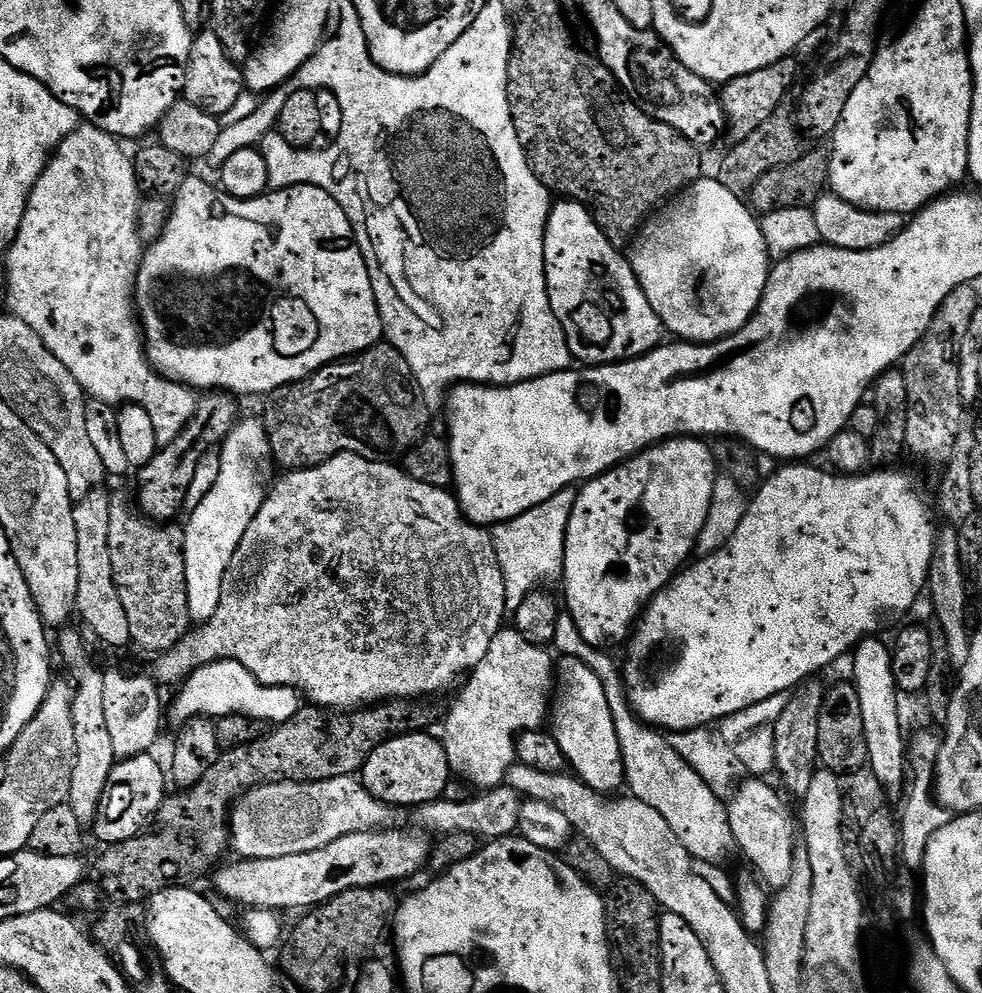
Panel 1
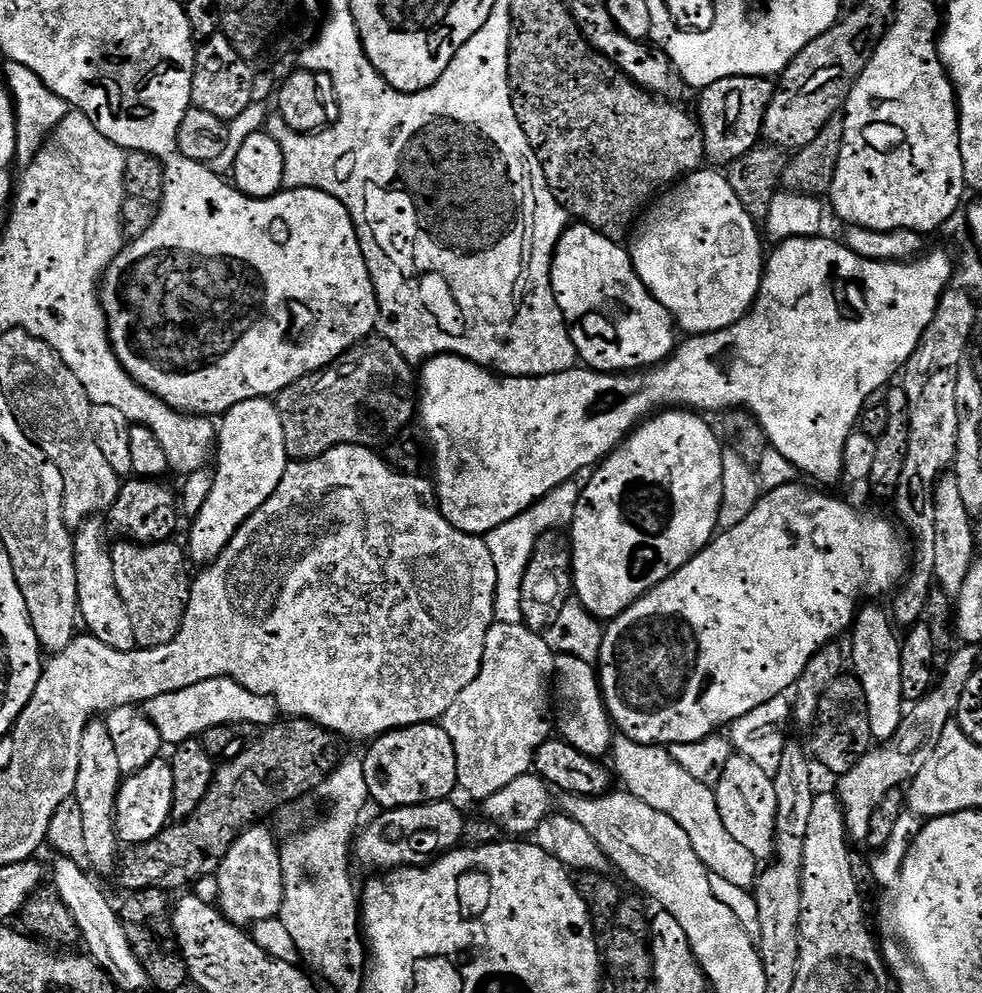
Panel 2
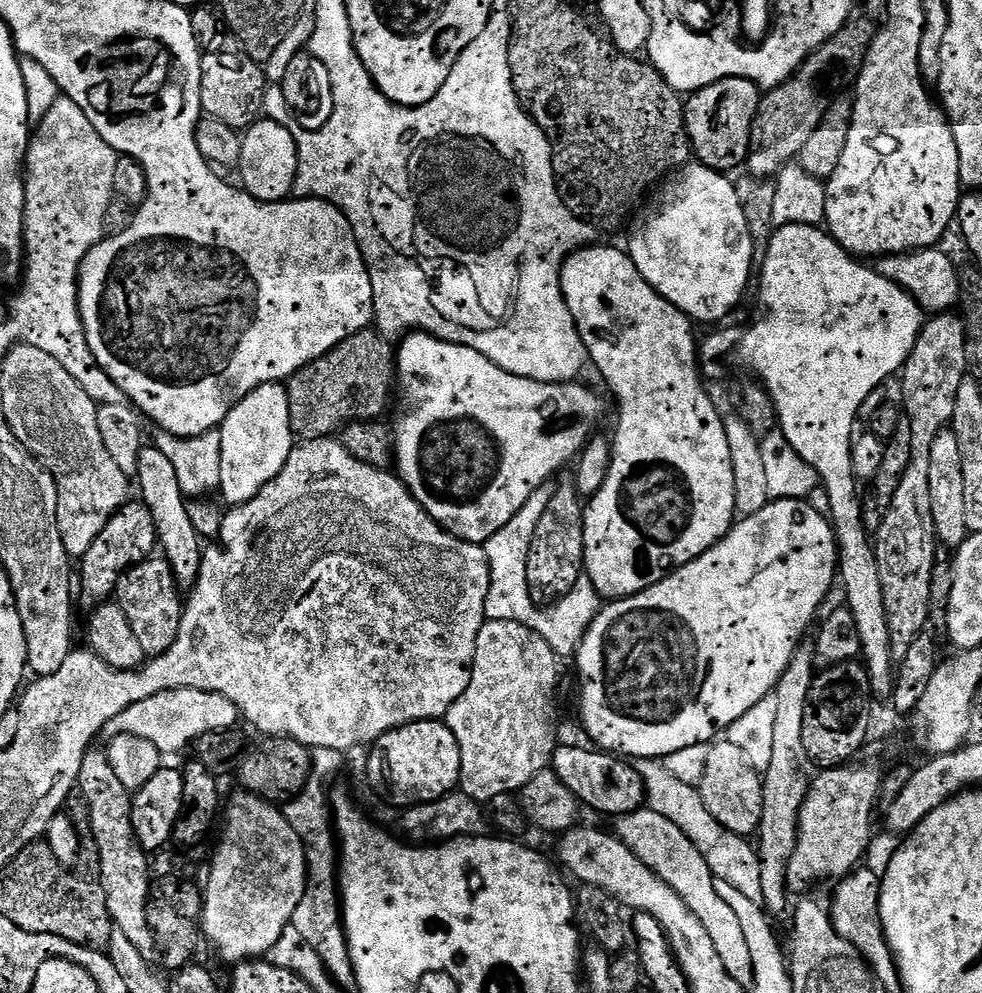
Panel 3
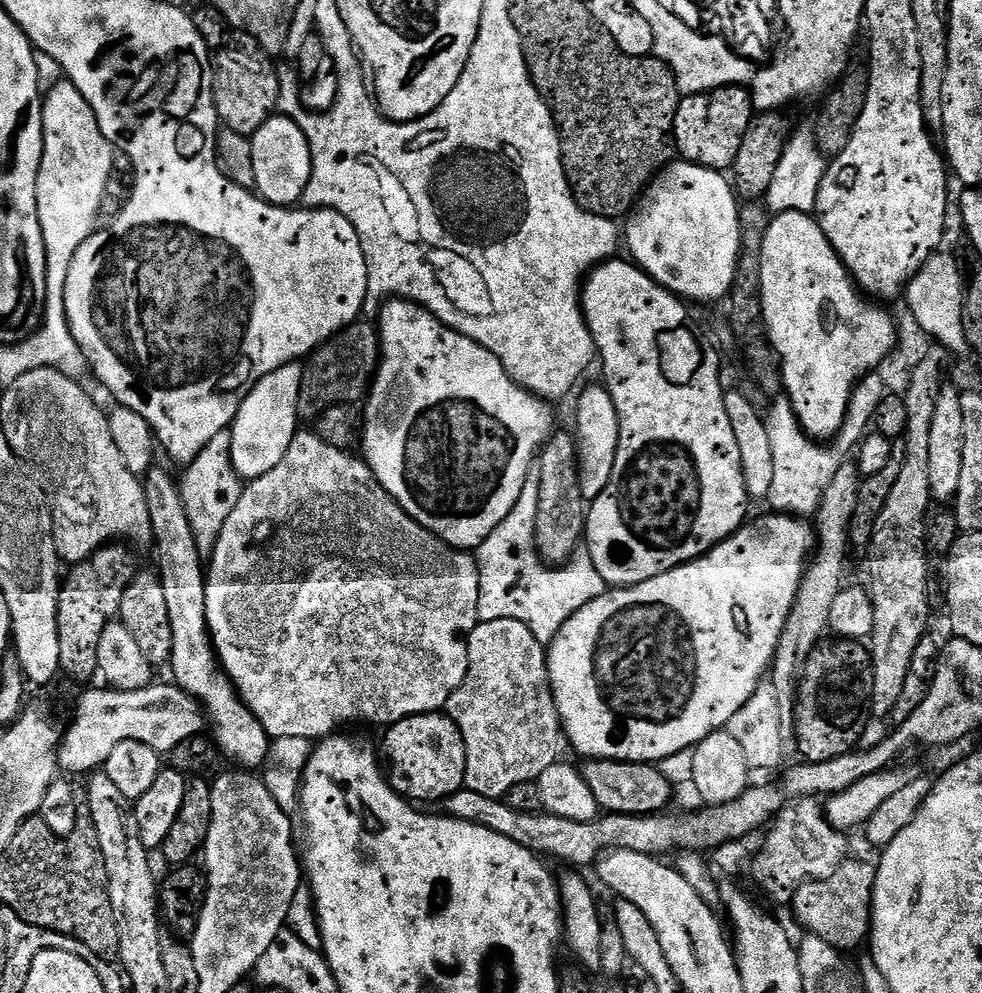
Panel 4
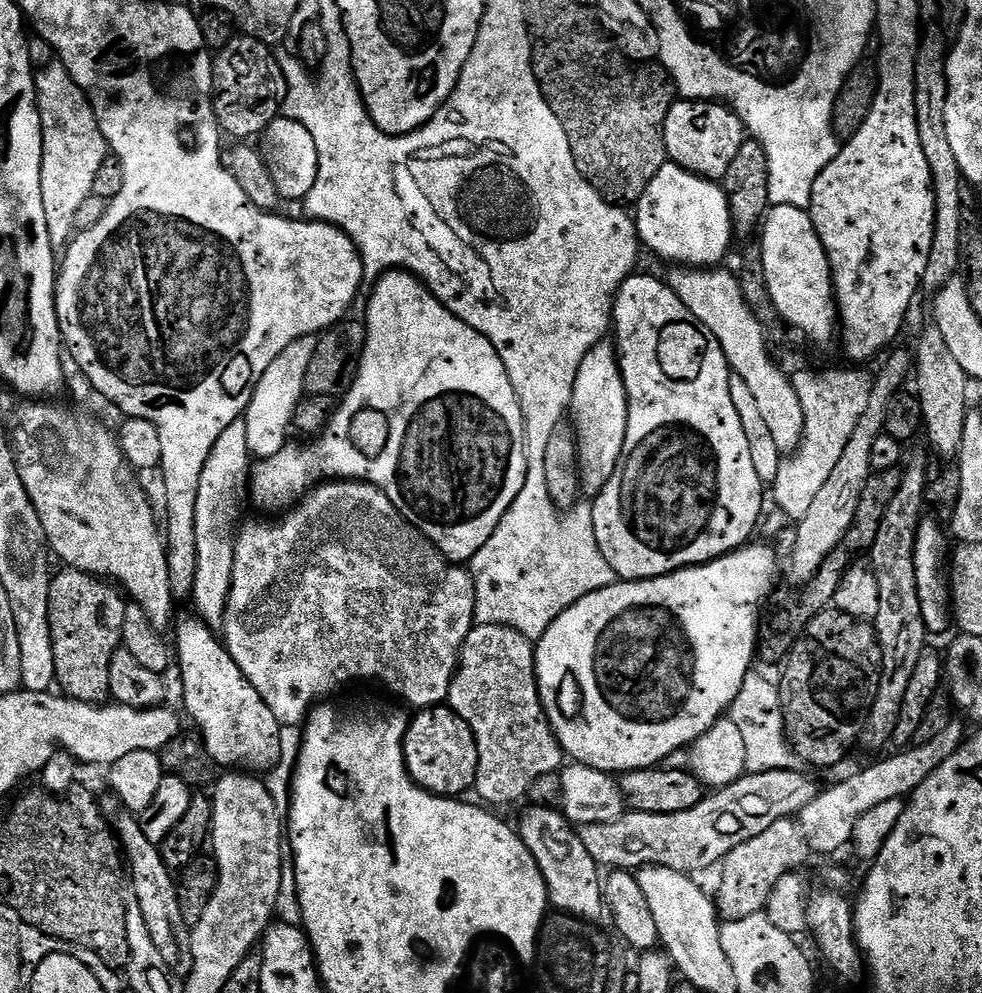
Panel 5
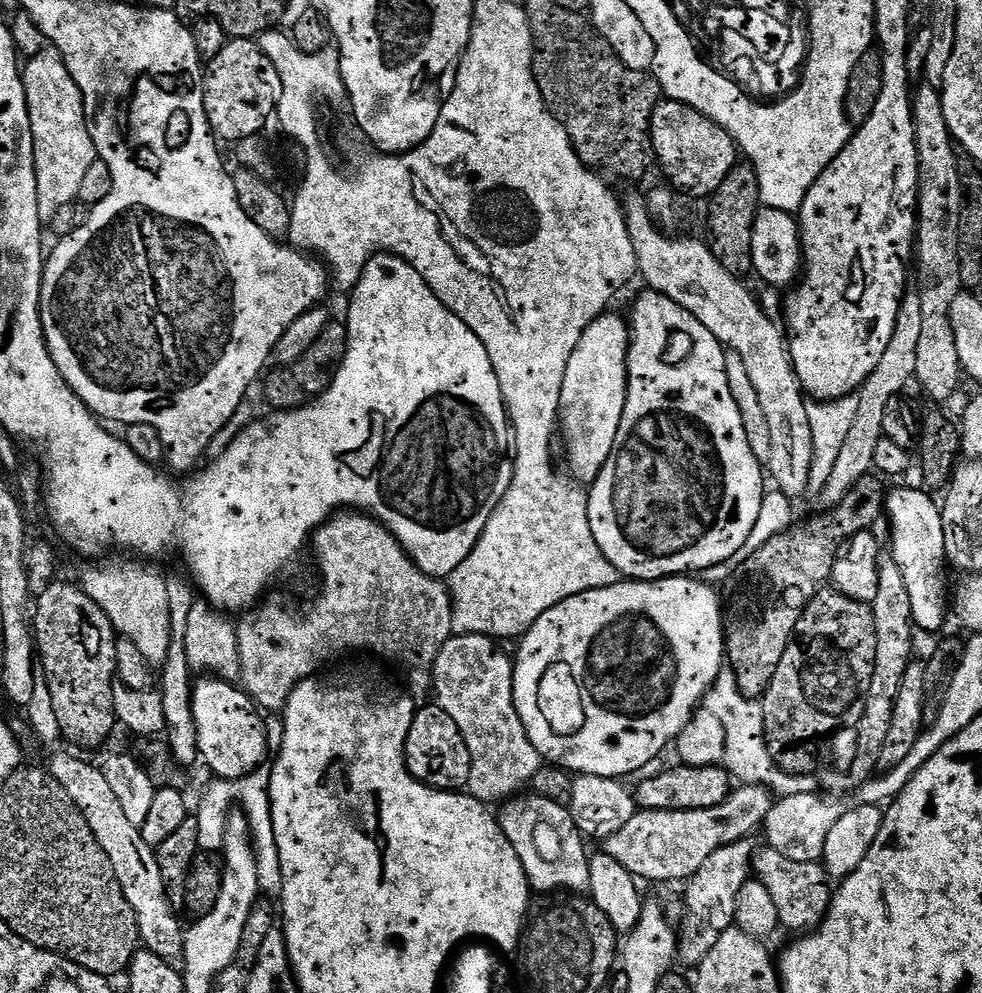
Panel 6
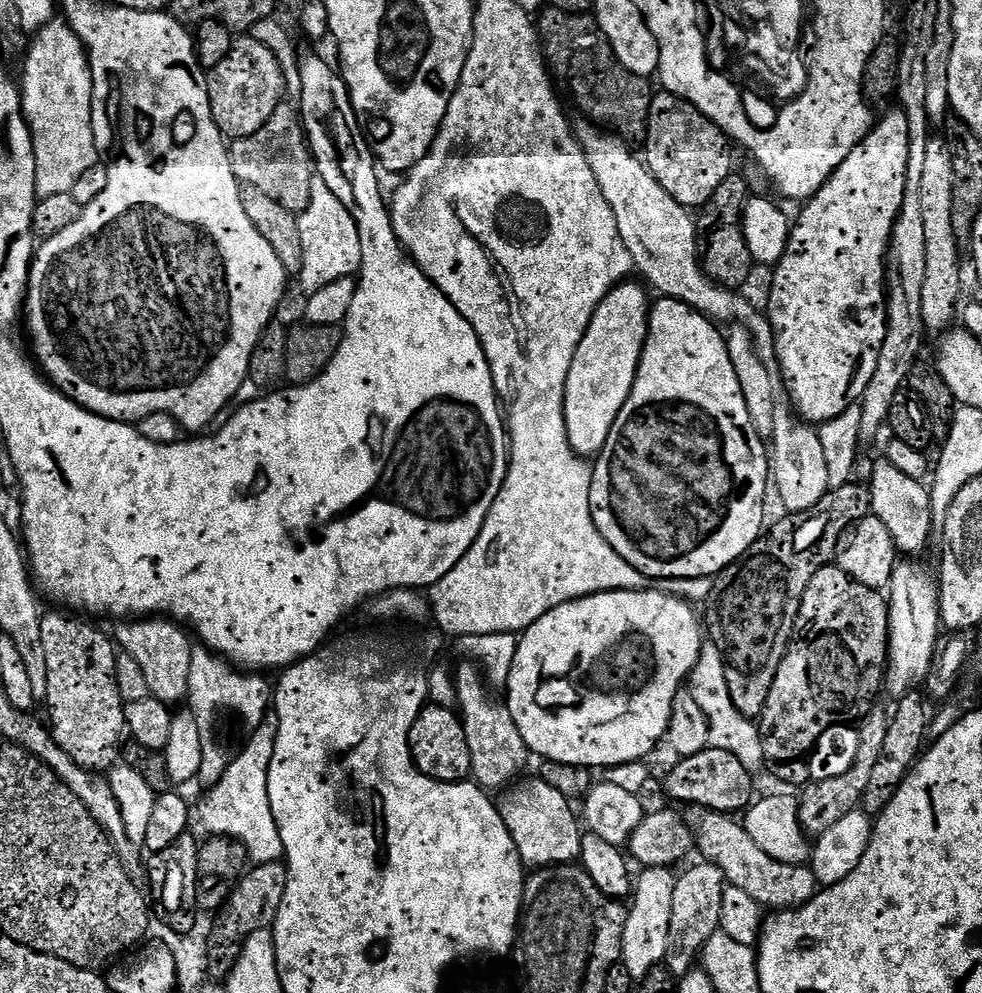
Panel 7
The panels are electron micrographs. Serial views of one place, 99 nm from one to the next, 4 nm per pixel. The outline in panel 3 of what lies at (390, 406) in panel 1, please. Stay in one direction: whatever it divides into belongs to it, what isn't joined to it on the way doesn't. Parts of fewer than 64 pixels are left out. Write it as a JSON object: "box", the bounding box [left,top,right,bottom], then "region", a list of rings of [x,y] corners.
{"box":[288,330,396,441],"region":[[[375,330],[356,332],[348,336],[338,346],[334,346],[324,356],[319,356],[305,368],[299,368],[295,374],[288,377],[288,401],[290,402],[290,426],[293,437],[301,441],[322,440],[332,438],[339,433],[345,424],[356,420],[379,421],[380,416],[388,408],[388,399],[394,396],[394,381],[396,379],[396,352],[387,339]]]}

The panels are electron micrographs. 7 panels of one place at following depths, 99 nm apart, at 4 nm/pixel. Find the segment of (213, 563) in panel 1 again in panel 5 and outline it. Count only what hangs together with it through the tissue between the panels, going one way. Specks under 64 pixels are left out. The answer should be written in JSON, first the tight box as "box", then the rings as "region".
{"box":[242,335,320,461],"region":[[[314,335],[303,336],[290,342],[290,346],[286,346],[286,350],[282,350],[282,354],[278,354],[278,358],[270,362],[266,374],[262,374],[252,395],[252,401],[248,403],[248,410],[242,417],[246,422],[248,451],[257,461],[278,454],[284,449],[284,445],[289,443],[288,432],[290,433],[292,428],[294,410],[306,395],[306,370],[310,370],[310,361],[314,358],[314,350],[318,350],[319,341],[320,336]]]}

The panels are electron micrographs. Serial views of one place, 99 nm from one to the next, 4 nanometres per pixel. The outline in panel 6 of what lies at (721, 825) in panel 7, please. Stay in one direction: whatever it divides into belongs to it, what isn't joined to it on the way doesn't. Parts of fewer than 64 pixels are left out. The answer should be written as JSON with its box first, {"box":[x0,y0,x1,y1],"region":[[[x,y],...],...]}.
{"box":[754,846,834,934],"region":[[[771,846],[757,851],[754,856],[754,872],[760,883],[770,890],[774,898],[774,906],[778,913],[778,920],[784,924],[792,934],[804,934],[809,930],[819,928],[828,913],[834,895],[834,884],[820,862],[794,862],[794,858],[786,858]]]}

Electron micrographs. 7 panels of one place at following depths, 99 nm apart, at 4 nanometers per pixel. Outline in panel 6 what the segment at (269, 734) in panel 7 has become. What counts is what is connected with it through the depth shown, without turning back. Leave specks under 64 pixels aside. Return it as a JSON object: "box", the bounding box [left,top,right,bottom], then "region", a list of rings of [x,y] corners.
{"box":[194,770,282,898],"region":[[[257,770],[251,776],[242,777],[241,780],[213,779],[211,781],[213,784],[205,790],[204,797],[200,800],[200,809],[195,809],[194,815],[198,822],[198,842],[201,849],[206,852],[220,852],[228,832],[228,817],[237,807],[236,800],[240,800],[239,807],[248,818],[248,828],[258,862],[261,893],[279,898],[282,894],[282,866],[274,838],[272,802],[268,798],[269,777],[262,773],[263,771]]]}

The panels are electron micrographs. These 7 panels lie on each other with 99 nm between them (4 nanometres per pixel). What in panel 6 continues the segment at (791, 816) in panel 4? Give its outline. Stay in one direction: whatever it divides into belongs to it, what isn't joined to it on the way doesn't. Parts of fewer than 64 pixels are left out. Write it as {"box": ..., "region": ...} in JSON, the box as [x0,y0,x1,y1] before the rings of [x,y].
{"box":[676,840,754,966],"region":[[[740,840],[738,843],[731,843],[730,846],[722,846],[702,862],[702,866],[691,880],[687,881],[684,892],[684,917],[678,920],[678,939],[676,941],[676,954],[679,963],[691,964],[691,966],[700,965],[706,954],[713,949],[714,944],[722,934],[727,932],[728,928],[736,924],[736,907],[738,906],[742,888],[749,882],[754,872],[754,848],[751,848],[751,841]]]}

